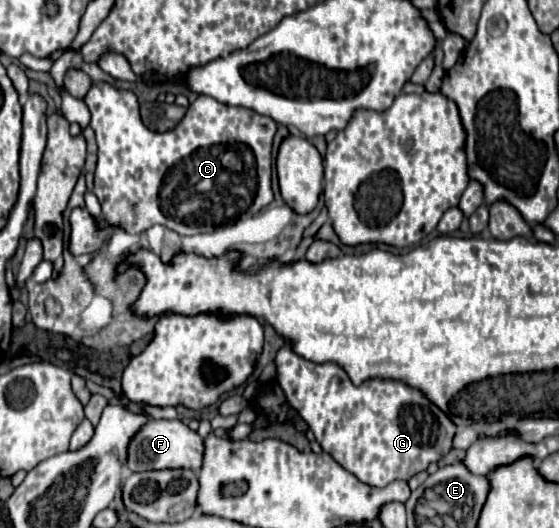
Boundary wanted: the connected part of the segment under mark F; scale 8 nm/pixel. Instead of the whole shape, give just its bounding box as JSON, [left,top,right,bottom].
[126,418,202,472]

